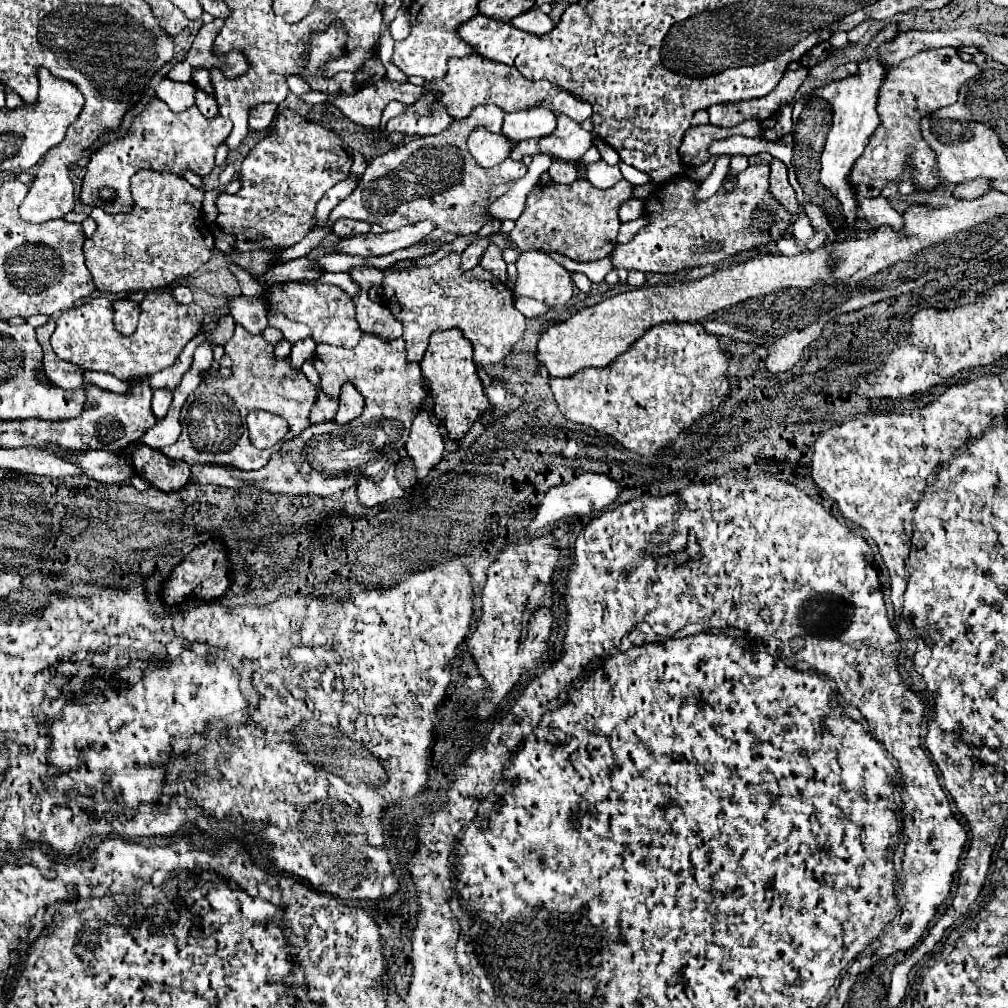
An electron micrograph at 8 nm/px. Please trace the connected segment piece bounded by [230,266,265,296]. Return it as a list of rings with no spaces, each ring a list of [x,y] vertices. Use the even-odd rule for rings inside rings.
[[[230,266],[230,270],[236,274],[236,278],[240,282],[242,295],[258,296],[265,291],[263,286],[261,288],[261,285],[256,282],[246,270],[240,270],[240,268],[236,268],[236,266]]]

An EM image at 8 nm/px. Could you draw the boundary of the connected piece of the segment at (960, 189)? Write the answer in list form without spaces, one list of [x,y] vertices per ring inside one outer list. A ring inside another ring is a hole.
[[[968,180],[954,188],[954,196],[972,200],[972,198],[978,198],[978,196],[990,192],[990,190],[992,190],[992,180]]]

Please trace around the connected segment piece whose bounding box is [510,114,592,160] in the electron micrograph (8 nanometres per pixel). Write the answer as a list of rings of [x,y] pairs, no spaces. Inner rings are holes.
[[[560,114],[558,116],[558,128],[554,134],[544,138],[530,138],[514,146],[514,152],[510,154],[514,160],[522,160],[524,156],[534,154],[550,154],[564,160],[580,160],[592,146],[592,134],[586,132],[580,124],[576,124],[572,118]]]

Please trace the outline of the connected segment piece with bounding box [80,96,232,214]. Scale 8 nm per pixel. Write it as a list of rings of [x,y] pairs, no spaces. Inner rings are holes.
[[[150,98],[148,106],[132,120],[132,126],[124,136],[118,140],[112,140],[104,144],[102,148],[94,150],[90,156],[90,164],[86,170],[86,176],[82,180],[80,190],[80,202],[84,206],[98,206],[108,214],[118,212],[130,212],[134,200],[130,194],[130,178],[142,170],[152,168],[160,172],[170,172],[176,176],[184,176],[184,172],[196,172],[198,176],[206,176],[212,172],[214,164],[214,152],[220,144],[226,142],[226,138],[232,132],[232,122],[220,118],[204,118],[204,114],[198,110],[198,106],[190,106],[184,112],[172,112],[166,102],[160,98]],[[100,186],[110,186],[118,192],[116,200],[110,204],[104,204],[98,196]]]

